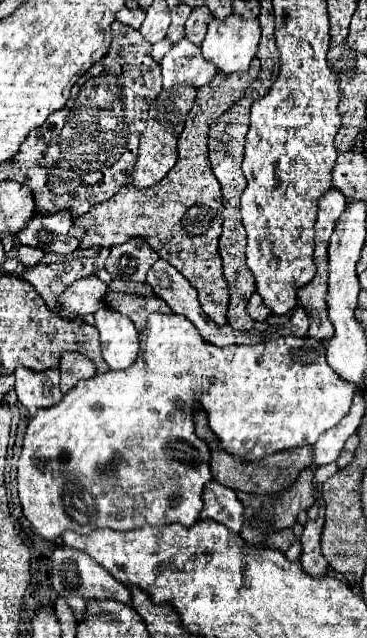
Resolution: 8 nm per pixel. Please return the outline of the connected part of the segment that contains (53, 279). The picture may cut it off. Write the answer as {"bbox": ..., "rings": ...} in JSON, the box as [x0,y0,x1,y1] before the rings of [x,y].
{"bbox":[23,248,109,314],"rings":[[[101,248],[101,252],[95,258],[75,258],[55,264],[37,264],[23,270],[23,278],[41,294],[41,298],[47,302],[47,308],[59,314],[57,308],[57,296],[75,280],[95,274],[95,270],[105,266],[105,260],[109,258],[109,248]]]}

